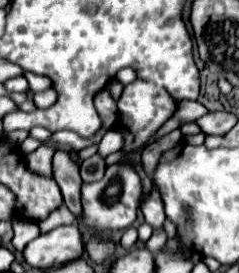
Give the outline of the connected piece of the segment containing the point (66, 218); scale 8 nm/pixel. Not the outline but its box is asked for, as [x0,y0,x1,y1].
[37,205,75,233]

